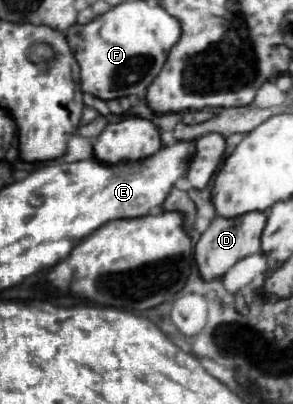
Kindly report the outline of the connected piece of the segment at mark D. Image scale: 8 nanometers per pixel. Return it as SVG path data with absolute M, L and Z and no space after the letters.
M252 211L244 213L236 219L224 219L214 217L210 227L200 235L198 243L194 245L194 261L198 265L200 277L204 281L212 281L216 277L222 277L238 259L244 259L248 255L254 255L260 251L260 235L266 225L266 213Z

